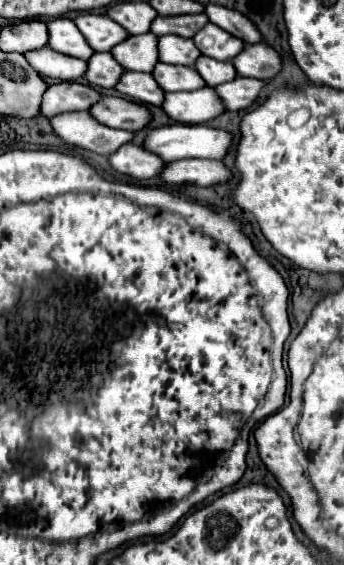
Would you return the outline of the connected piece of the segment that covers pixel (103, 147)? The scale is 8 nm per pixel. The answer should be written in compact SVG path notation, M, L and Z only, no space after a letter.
M65 112L65 114L53 116L51 124L55 134L63 142L81 146L85 150L91 150L103 156L121 148L121 144L127 144L133 140L133 132L109 128L93 120L89 112Z

